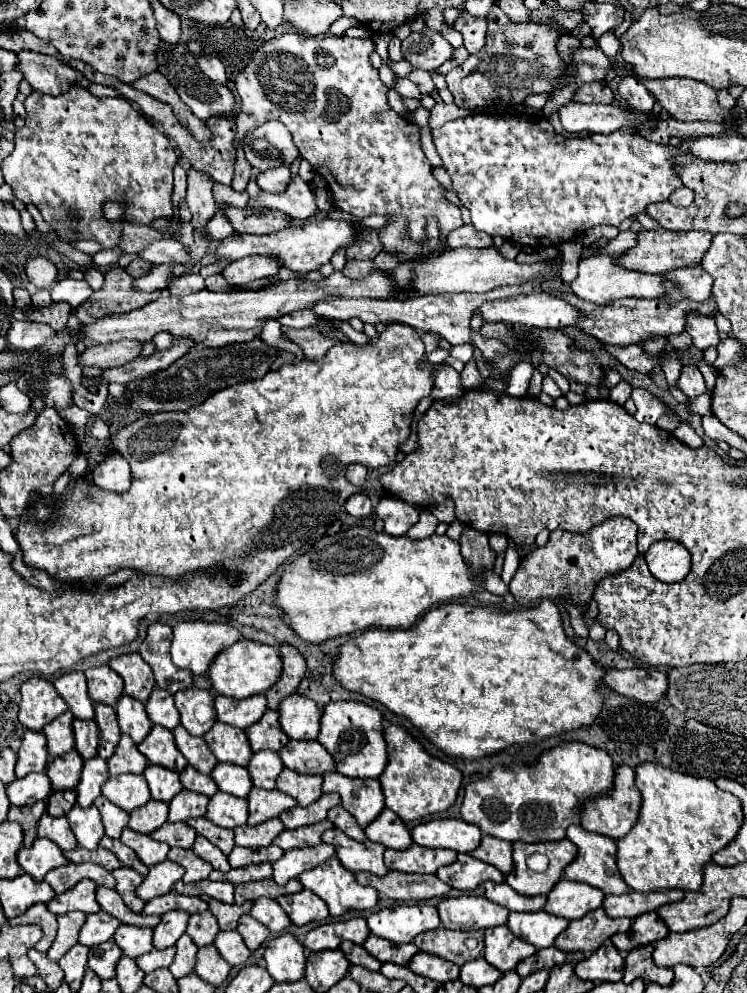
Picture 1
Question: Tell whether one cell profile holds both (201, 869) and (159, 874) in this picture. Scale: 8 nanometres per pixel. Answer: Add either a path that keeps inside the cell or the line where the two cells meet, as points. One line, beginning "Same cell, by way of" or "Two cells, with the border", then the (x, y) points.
Two cells, with the border (168, 859), (177, 862), (177, 864), (185, 868), (185, 875), (182, 880)

